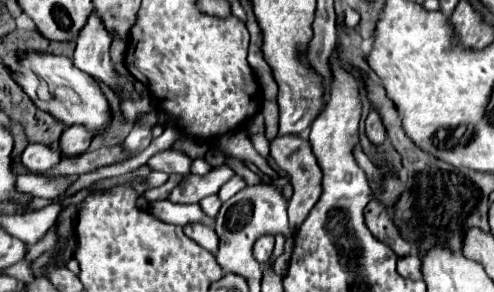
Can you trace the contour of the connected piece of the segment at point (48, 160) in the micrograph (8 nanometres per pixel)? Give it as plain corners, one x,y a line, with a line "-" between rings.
28,144
20,156
22,164
34,172
46,172
60,162
60,152
44,144

